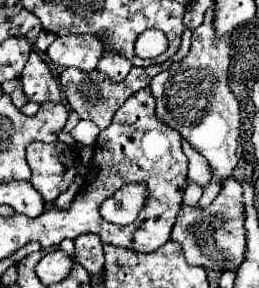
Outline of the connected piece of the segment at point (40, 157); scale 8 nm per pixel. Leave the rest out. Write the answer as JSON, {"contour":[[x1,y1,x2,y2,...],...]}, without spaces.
{"contour":[[33,142,27,146,27,162,33,170,31,186,45,202,55,202,57,196,75,180,75,160,79,160,77,148,69,148,63,142]]}

